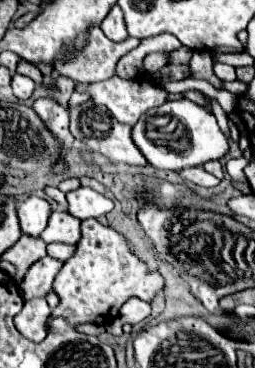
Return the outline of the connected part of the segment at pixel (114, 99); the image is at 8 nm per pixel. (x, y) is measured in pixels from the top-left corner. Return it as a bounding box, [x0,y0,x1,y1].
[76,75,168,125]

